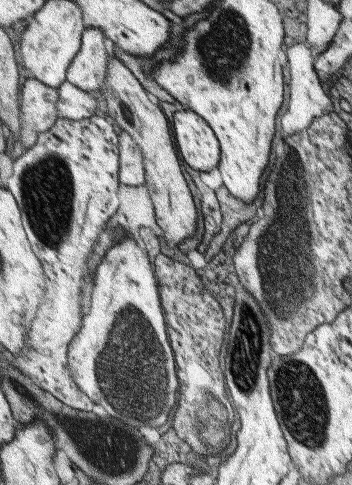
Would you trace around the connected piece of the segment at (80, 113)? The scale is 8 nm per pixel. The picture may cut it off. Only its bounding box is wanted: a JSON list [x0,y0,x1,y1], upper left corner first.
[58,81,98,121]

